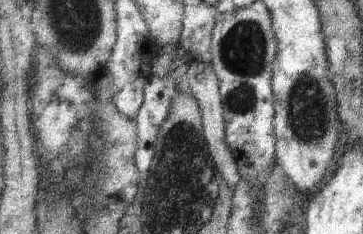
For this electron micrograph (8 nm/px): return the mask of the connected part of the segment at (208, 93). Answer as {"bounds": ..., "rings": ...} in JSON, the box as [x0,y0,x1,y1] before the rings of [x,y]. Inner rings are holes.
{"bounds":[191,59,240,188],"rings":[[[200,59],[203,74],[199,74],[199,88],[191,91],[202,109],[203,128],[207,146],[212,159],[215,160],[216,170],[235,188],[240,181],[238,164],[229,148],[226,139],[226,118],[220,82],[210,59]]]}

